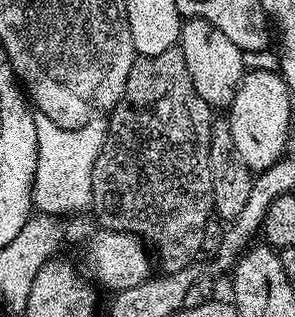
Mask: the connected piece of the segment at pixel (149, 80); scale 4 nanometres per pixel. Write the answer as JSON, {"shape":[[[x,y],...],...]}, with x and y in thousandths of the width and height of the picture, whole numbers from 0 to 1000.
{"shape":[[[593,148],[549,158],[549,170],[461,180],[427,246],[427,284],[359,379],[366,416],[332,486],[332,511],[319,511],[308,678],[325,678],[342,722],[441,732],[512,773],[556,858],[600,858],[641,842],[692,779],[698,688],[725,675],[712,574],[722,375],[722,341],[678,306],[671,284],[658,284],[624,177],[607,148]]]}

